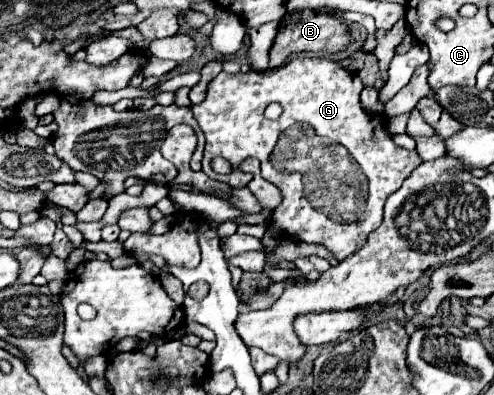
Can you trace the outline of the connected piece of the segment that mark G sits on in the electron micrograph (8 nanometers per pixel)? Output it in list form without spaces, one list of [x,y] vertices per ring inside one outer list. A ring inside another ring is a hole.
[[[294,56],[284,66],[276,70],[248,70],[248,72],[220,72],[216,78],[208,82],[206,100],[202,104],[192,106],[192,114],[206,136],[202,170],[216,180],[230,184],[232,188],[244,188],[250,180],[250,172],[242,172],[238,166],[246,158],[260,160],[260,174],[276,184],[284,200],[278,206],[278,224],[276,228],[282,234],[288,234],[294,242],[308,244],[324,244],[338,260],[358,252],[368,234],[376,230],[382,222],[382,208],[388,194],[396,192],[404,178],[412,174],[412,170],[422,162],[414,150],[398,148],[386,130],[386,118],[366,114],[360,106],[362,82],[358,76],[338,66],[334,60],[318,58],[318,56]],[[270,102],[278,102],[282,106],[282,114],[276,120],[264,116],[264,110]],[[294,124],[310,126],[318,136],[328,138],[334,144],[346,148],[350,158],[362,170],[362,202],[352,202],[354,216],[352,220],[336,220],[336,216],[326,214],[322,208],[314,208],[306,196],[302,174],[280,170],[272,162],[274,146],[284,130]],[[220,156],[230,162],[230,174],[218,174],[212,170],[210,162]]]

